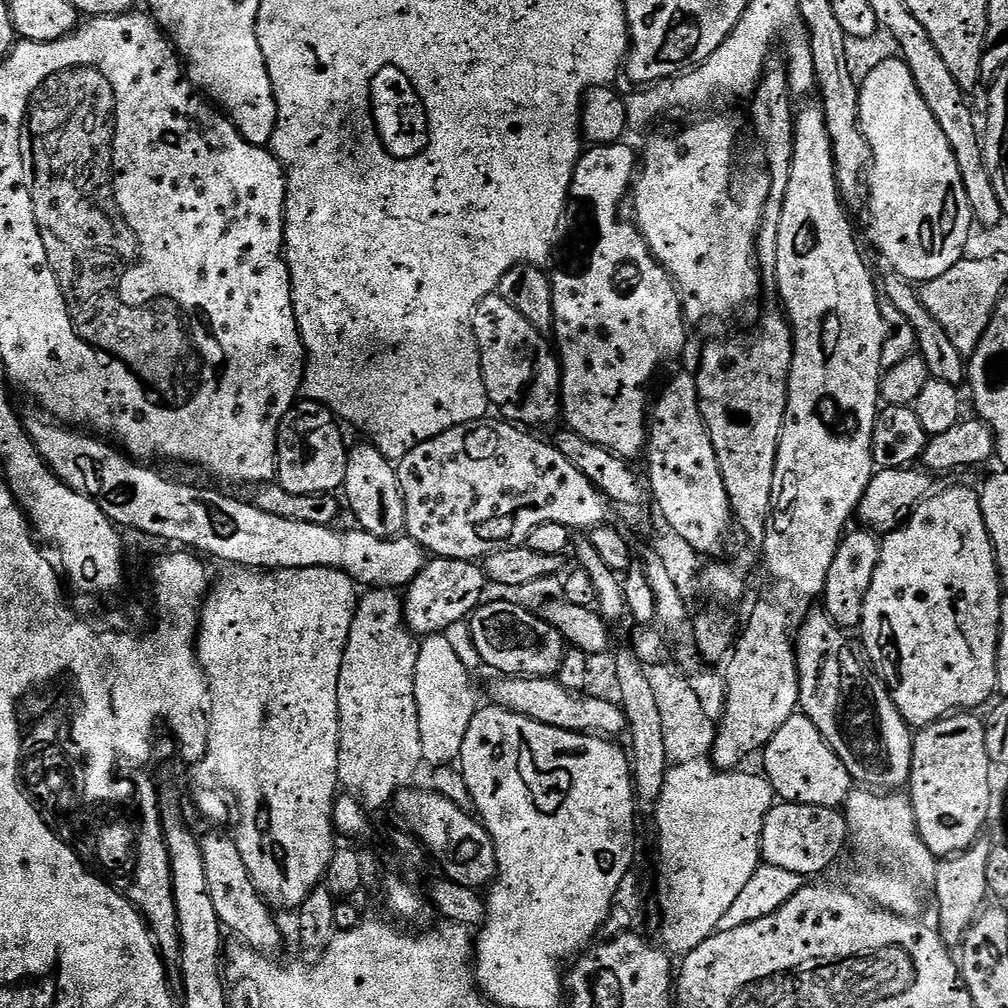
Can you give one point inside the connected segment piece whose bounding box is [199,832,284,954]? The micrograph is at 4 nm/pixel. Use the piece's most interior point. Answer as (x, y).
(240, 907)

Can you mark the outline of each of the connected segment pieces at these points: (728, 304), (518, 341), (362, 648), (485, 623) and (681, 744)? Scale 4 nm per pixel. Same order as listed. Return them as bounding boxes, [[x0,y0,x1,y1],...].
[[630,116,772,321],[473,294,562,426],[338,588,422,810],[467,600,566,677],[645,662,716,767]]

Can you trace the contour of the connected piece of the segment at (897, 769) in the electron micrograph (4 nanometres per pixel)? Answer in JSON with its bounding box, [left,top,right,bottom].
[794,606,913,790]

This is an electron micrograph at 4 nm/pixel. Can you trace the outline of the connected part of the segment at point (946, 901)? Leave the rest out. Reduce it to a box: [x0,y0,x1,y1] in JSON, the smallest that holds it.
[934,842,993,946]

